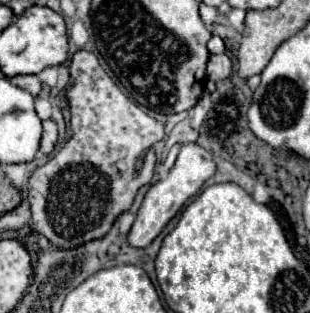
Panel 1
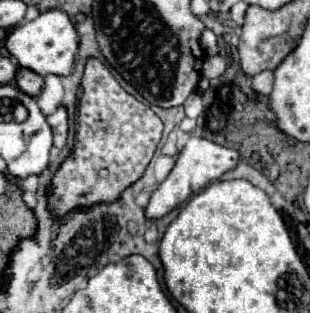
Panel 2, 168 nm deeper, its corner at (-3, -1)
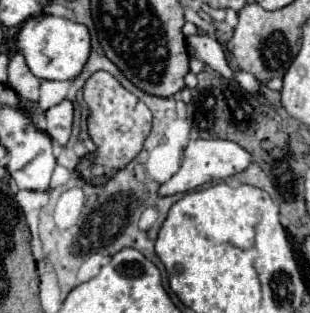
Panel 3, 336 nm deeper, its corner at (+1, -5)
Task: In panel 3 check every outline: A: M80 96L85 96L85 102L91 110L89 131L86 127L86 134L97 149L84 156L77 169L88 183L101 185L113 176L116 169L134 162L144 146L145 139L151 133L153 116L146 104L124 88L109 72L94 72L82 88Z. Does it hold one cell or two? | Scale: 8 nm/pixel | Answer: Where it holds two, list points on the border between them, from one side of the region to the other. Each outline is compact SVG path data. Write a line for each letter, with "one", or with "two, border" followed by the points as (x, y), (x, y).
A: one

